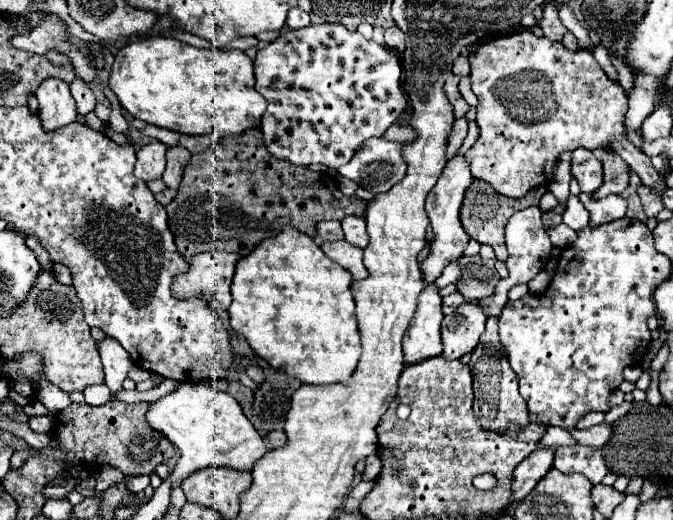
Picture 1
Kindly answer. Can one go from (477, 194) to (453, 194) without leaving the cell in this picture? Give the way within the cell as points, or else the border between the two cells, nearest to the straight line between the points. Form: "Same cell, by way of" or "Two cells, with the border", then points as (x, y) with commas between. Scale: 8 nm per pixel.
Two cells, with the border (470, 238), (467, 232), (464, 231), (460, 219), (460, 211), (466, 191), (474, 179)

